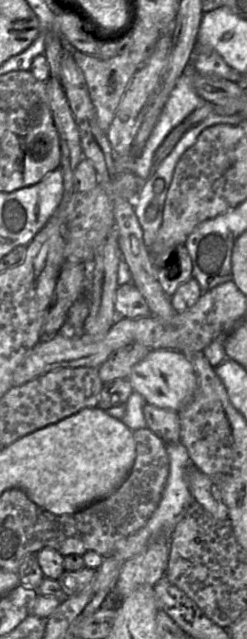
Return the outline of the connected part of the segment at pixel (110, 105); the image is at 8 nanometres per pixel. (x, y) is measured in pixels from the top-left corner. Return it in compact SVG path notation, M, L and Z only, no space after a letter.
M73 51L72 56L86 80L89 95L96 110L98 124L101 129L108 131L123 94L135 73L143 65L143 57L130 52L116 55L108 60L101 60L97 56L90 56L79 51Z

